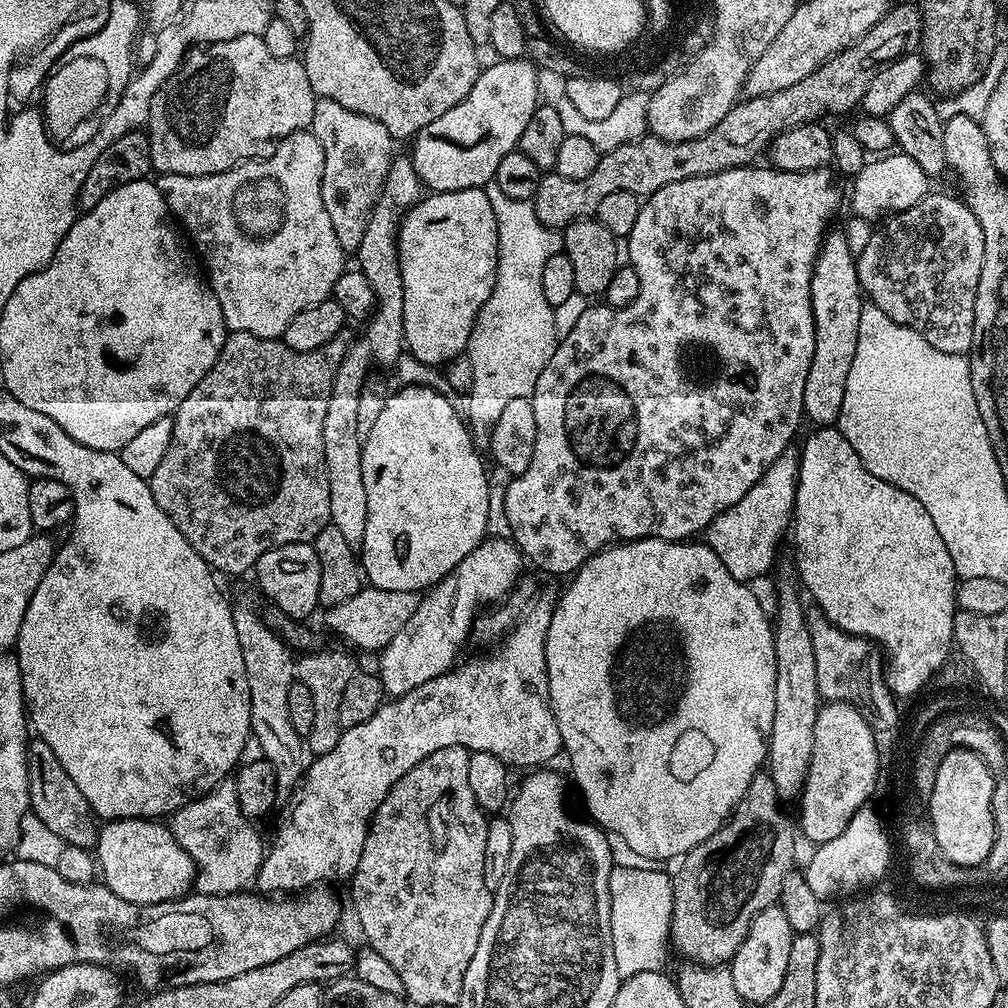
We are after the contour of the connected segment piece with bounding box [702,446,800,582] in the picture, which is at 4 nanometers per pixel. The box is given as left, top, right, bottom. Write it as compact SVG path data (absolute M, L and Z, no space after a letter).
M789 446L779 458L746 490L746 494L730 510L718 514L714 522L704 529L703 543L708 545L718 558L734 574L734 578L749 582L760 576L767 576L776 564L784 531L789 531L796 511L796 487L800 473L800 458L795 447Z

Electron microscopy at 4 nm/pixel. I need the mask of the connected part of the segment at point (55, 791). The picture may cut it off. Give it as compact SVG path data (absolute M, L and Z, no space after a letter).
M38 738L29 739L28 753L28 789L30 790L31 815L42 818L45 824L65 845L73 844L79 848L95 849L98 835L98 820L92 807L82 798L82 790L70 779L70 774L62 767L62 762L54 755L54 750Z

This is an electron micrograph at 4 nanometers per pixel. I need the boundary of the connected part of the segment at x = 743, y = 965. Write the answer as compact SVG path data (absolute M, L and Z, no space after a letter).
M779 903L762 910L762 914L758 914L754 922L750 922L750 930L730 962L734 974L734 987L738 989L738 994L745 1005L762 1006L770 1002L774 994L778 994L779 988L782 987L782 977L786 975L793 935L790 921L786 918L786 914L782 914Z

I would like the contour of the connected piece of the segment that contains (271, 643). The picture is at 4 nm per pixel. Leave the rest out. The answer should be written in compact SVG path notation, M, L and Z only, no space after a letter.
M237 603L232 609L232 617L234 630L238 630L238 646L242 646L244 651L246 682L250 690L252 735L258 738L264 759L270 762L270 766L274 766L277 793L287 798L303 780L310 763L305 741L290 722L287 695L294 681L294 652L284 637L275 632L267 619L263 615L259 616L250 605Z

